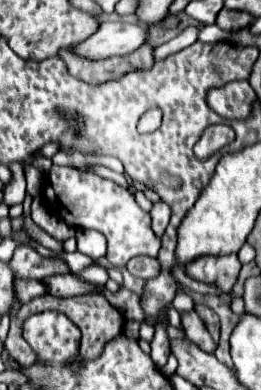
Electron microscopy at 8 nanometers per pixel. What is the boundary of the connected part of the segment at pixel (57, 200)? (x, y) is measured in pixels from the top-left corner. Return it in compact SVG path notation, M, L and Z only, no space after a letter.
M52 166L44 180L42 198L46 208L64 220L72 228L90 228L98 230L108 240L106 258L112 266L126 266L134 256L150 256L156 258L160 250L160 238L152 234L150 214L146 214L134 200L134 196L118 186L112 180L104 180L100 176L90 176L92 172L80 172L74 168Z

